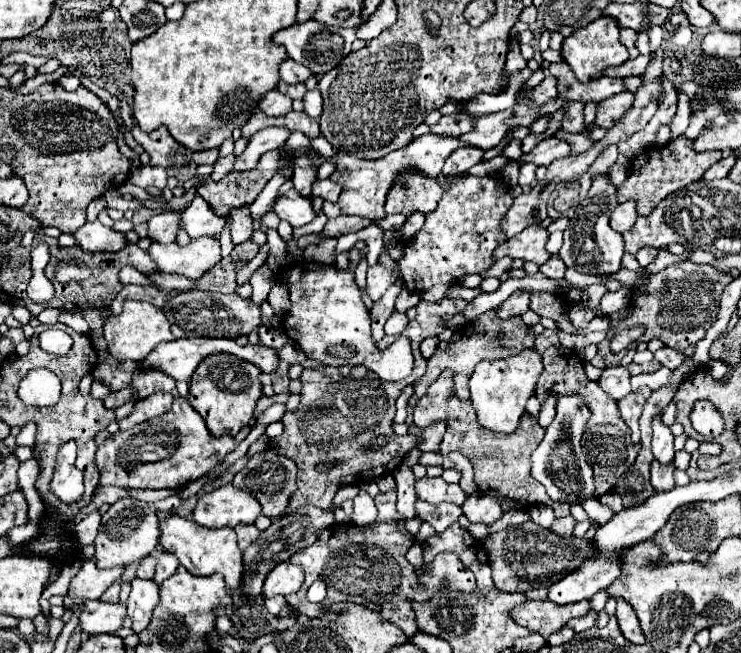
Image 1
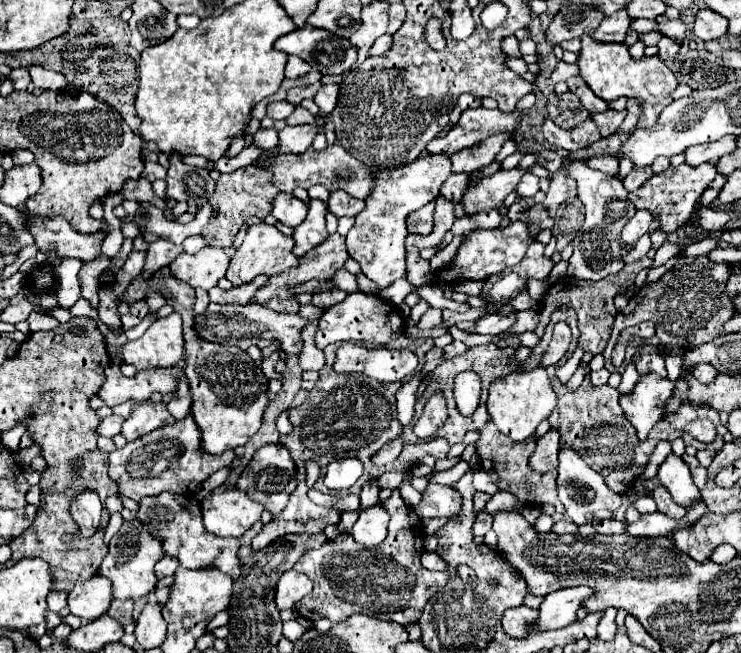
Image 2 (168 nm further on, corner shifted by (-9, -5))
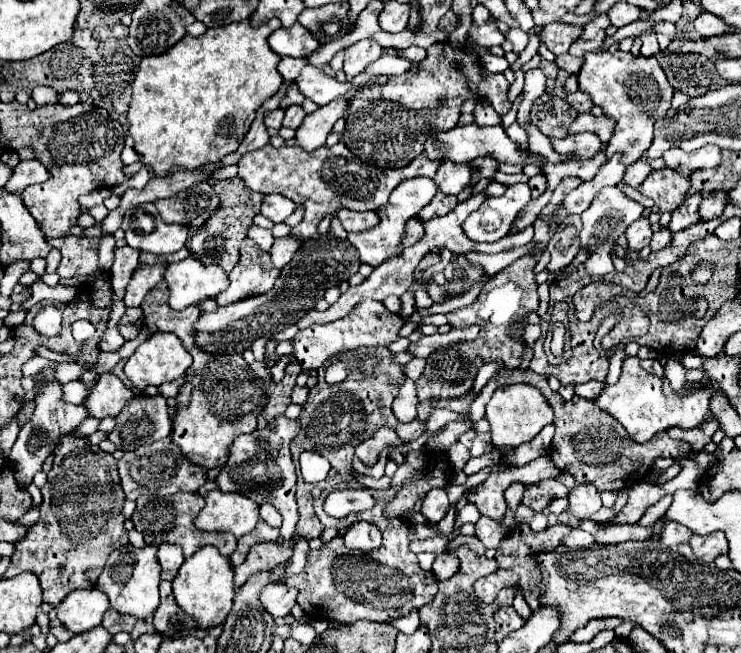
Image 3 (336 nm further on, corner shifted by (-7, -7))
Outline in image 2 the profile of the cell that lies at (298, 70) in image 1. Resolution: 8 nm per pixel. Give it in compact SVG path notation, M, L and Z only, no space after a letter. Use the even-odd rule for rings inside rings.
M289 55L287 65L285 65L285 77L287 77L287 79L297 79L297 77L307 75L309 69L311 69L311 67L309 67L307 61L303 61L303 59L297 57L297 55Z

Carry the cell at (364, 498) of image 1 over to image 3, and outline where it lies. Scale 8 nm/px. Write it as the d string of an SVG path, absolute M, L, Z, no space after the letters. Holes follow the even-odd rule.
M357 521L349 527L349 531L343 535L347 549L357 551L371 551L381 545L381 531L377 525L367 521Z

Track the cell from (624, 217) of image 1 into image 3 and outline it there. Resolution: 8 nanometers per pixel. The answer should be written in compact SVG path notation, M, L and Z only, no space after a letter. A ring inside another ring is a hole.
M645 217L637 219L635 223L631 223L631 225L627 227L627 231L625 231L625 237L627 237L627 241L629 241L629 247L631 247L633 251L641 251L643 247L647 247L649 241L651 241L651 235L653 235L651 223L649 223L649 219L645 219Z

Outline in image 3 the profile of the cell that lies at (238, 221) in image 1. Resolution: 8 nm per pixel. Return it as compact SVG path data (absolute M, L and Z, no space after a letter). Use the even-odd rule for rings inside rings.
M245 239L239 263L229 273L229 287L217 295L217 305L235 303L239 299L269 291L275 285L279 273L281 271L271 263L271 255L259 249L253 239Z

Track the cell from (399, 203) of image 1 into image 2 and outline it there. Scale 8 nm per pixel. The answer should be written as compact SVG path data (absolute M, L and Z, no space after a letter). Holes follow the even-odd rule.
M431 201L427 207L421 207L419 211L411 213L411 215L407 217L409 233L429 235L429 233L433 231L433 211L435 211L435 201Z

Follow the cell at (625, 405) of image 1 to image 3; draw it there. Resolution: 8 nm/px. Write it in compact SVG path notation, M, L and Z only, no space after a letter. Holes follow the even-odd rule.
M629 357L623 361L621 377L615 385L605 385L603 393L597 397L597 405L603 411L609 411L629 433L629 437L637 443L647 443L655 433L665 431L669 427L699 427L707 419L715 419L709 401L715 393L719 393L719 387L709 383L705 387L699 387L699 383L687 383L683 385L685 395L677 395L675 391L671 395L663 393L663 377L647 373L639 365L639 357Z

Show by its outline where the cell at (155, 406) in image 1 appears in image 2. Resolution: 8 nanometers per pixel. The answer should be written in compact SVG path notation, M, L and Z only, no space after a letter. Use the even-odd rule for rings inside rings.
M143 401L143 403L135 403L135 409L133 409L131 417L123 421L121 435L127 441L135 441L135 439L159 429L159 427L173 425L173 423L175 423L175 419L167 411L165 401L159 401L159 403Z

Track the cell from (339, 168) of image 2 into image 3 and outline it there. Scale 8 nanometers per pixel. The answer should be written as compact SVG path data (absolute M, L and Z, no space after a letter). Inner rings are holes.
M337 143L333 147L319 147L315 151L301 151L301 147L271 147L265 145L263 149L245 153L237 167L239 177L245 181L247 187L261 193L279 193L295 201L297 205L305 207L303 221L291 229L291 235L295 237L317 237L317 225L323 217L331 215L333 211L347 207L353 211L375 211L383 203L387 203L391 191L395 185L399 185L403 179L411 177L433 177L439 169L439 159L429 159L425 153L415 157L407 167L401 169L379 169L373 165L363 163L351 151L345 147L345 143Z

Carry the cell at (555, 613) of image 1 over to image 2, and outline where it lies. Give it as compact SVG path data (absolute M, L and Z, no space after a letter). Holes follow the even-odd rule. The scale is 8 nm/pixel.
M519 605L519 607L513 607L513 609L507 609L503 613L503 631L509 635L509 637L527 637L527 623L535 621L537 619L537 609L531 609L527 605Z

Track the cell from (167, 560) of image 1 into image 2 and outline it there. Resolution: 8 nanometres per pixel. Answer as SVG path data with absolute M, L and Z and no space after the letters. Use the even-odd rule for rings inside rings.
M163 577L163 579L159 581L159 585L157 585L155 599L157 599L157 603L159 603L161 607L169 601L169 587L171 587L171 583L173 583L173 577Z

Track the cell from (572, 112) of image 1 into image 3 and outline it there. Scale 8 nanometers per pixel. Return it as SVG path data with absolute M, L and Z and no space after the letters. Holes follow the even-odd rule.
M543 93L531 107L531 121L541 129L543 135L557 139L567 135L577 115L579 113L555 93Z

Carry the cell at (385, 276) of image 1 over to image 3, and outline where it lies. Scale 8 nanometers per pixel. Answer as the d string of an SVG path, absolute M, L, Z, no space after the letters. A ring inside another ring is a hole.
M415 177L415 179L405 179L401 181L395 191L391 193L387 205L377 209L379 215L379 225L371 227L369 231L361 231L361 233L349 233L347 241L359 251L361 263L367 263L371 267L379 267L379 263L399 255L403 251L401 247L401 239L405 235L405 225L411 217L415 217L431 199L433 195L439 191L439 187L435 185L435 181L431 177Z

